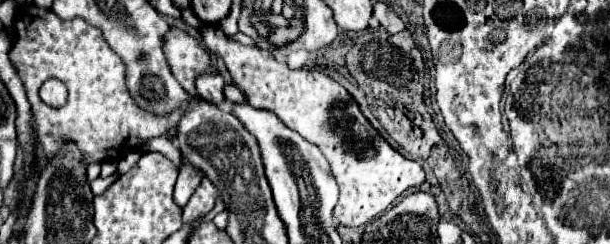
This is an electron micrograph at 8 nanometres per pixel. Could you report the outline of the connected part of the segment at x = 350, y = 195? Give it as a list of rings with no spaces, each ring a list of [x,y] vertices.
[[[214,26],[202,30],[204,46],[222,56],[236,86],[246,94],[246,102],[254,108],[270,110],[294,132],[316,144],[330,160],[330,168],[340,186],[340,200],[334,216],[342,226],[364,226],[380,216],[404,190],[424,182],[424,168],[394,152],[388,142],[362,116],[352,96],[322,72],[290,70],[272,56],[262,56],[258,48],[232,42]]]

